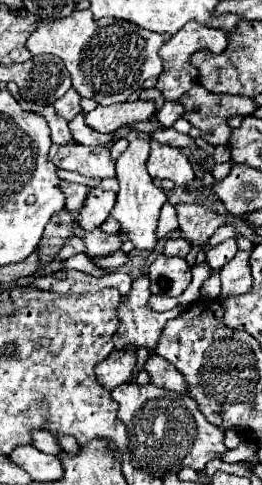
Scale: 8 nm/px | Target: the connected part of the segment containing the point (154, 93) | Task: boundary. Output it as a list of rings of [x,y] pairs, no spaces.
[[[145,89],[145,91],[141,93],[141,99],[153,99],[153,101],[155,101],[155,113],[153,113],[153,117],[157,117],[159,109],[161,109],[163,103],[165,103],[163,95],[161,95],[157,89]]]

